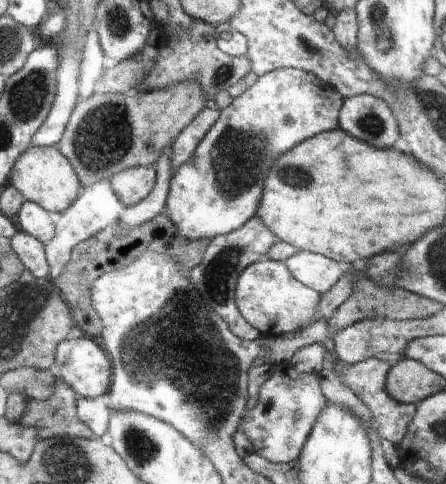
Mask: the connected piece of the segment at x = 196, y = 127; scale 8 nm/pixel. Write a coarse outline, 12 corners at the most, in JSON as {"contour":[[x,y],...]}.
{"contour":[[203,108],[171,147],[173,173],[193,155],[220,111]]}

